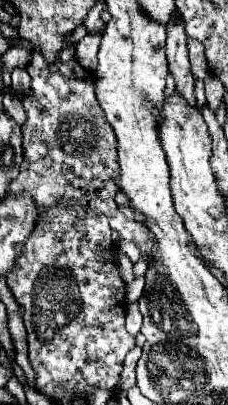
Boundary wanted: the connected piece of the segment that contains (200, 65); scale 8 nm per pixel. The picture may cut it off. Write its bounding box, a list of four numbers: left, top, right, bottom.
[188,40,208,80]

